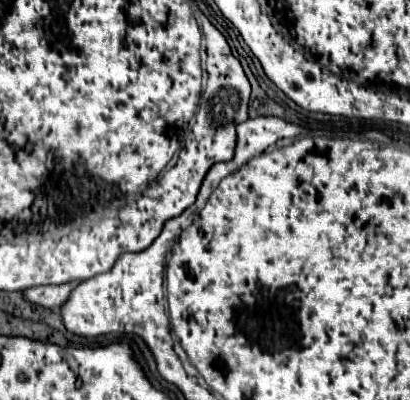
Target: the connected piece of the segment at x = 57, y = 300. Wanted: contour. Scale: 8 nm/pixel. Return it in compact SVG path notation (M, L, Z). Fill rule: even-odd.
M63 283L63 287L31 287L25 291L25 297L35 305L41 305L47 309L59 309L61 303L69 299L71 291L77 285L79 283Z

